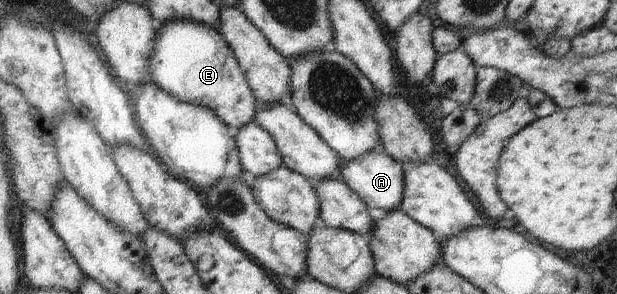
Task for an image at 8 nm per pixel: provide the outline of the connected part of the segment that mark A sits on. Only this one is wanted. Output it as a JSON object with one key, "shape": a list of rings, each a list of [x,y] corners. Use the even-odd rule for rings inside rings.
{"shape":[[[373,149],[356,159],[340,162],[339,178],[356,192],[360,199],[375,213],[381,214],[398,209],[404,195],[404,172],[401,162],[391,158],[385,151]]]}

